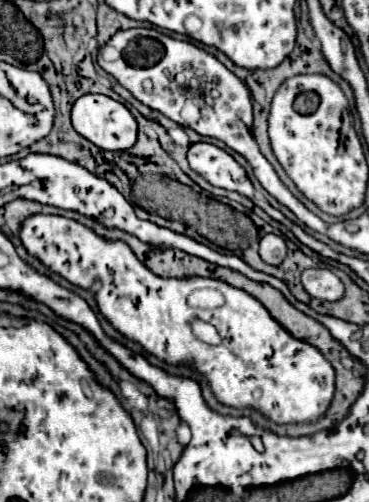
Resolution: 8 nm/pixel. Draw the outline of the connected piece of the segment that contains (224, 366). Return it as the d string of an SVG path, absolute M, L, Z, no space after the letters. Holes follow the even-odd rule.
M31 215L31 217L27 217L21 225L19 225L19 239L21 239L21 243L23 243L23 247L33 255L33 257L37 257L45 267L49 267L51 271L55 271L55 273L59 273L63 279L67 279L71 285L77 285L77 287L83 287L83 289L93 289L93 293L95 293L95 301L97 301L97 307L99 307L99 313L123 335L123 337L127 337L127 339L131 339L131 341L137 341L147 353L151 353L151 355L155 355L157 359L161 359L161 361L165 361L165 363L171 363L171 365L189 365L189 367L193 367L195 371L199 371L205 379L207 379L207 383L209 383L209 387L211 387L211 391L213 391L213 395L215 395L215 399L219 401L219 403L223 403L223 405L231 405L231 407L239 407L239 409L245 409L245 407L253 407L253 409L257 409L259 413L263 413L267 419L271 419L273 423L277 423L277 425L283 425L283 423L315 423L323 413L327 413L327 409L329 409L329 405L331 405L331 401L333 401L333 393L335 393L335 369L333 369L333 365L323 357L323 353L317 349L317 347L313 347L311 343L307 343L307 341L299 341L299 339L295 339L295 337L291 337L273 317L271 317L271 313L255 299L255 297L251 297L249 293L245 293L243 289L237 289L237 287L231 287L229 283L223 283L223 281L217 281L217 279L211 279L211 277L185 277L185 279L163 279L163 277L157 277L155 273L151 273L137 257L135 257L135 253L129 249L129 245L127 243L123 243L123 241L113 241L113 243L109 243L109 241L105 241L105 239L101 239L99 235L95 235L91 229L87 229L85 225L81 225L81 223L77 223L77 221L73 221L73 219L67 219L67 217L61 217L61 215ZM195 289L217 289L221 295L223 295L223 299L225 299L225 303L221 305L221 307L217 307L217 309L195 309L195 307L189 307L189 303L187 303L187 297L195 291ZM195 319L203 319L203 321L211 321L215 327L217 327L217 331L219 331L219 335L221 335L221 343L219 345L207 345L207 343L203 343L203 341L199 341L195 335L193 335L193 331L191 331L191 325L193 325L193 321Z

